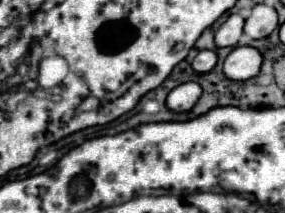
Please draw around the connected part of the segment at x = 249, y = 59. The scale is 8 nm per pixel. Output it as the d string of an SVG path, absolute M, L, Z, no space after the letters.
M237 46L225 58L223 72L225 76L229 76L229 80L249 80L259 74L261 64L263 64L263 56L257 48Z

